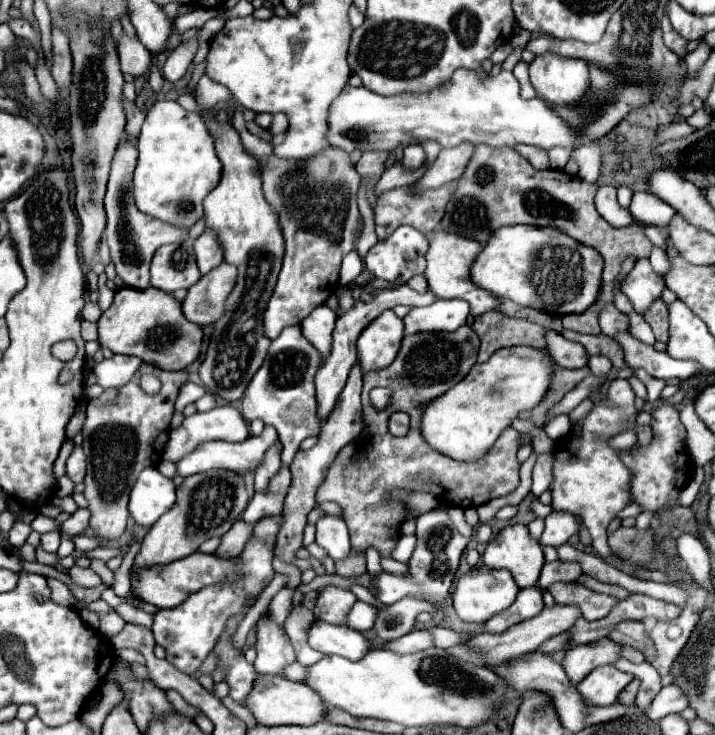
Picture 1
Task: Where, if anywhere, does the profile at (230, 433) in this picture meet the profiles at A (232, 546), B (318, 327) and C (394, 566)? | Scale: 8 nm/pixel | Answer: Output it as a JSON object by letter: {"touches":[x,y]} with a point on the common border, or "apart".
{"A":"apart","B":"apart","C":"apart"}

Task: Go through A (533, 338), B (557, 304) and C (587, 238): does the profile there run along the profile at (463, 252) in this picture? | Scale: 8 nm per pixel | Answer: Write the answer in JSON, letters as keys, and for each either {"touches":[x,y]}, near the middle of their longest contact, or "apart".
{"A":{"touches":[487,312]},"B":{"touches":[476,283]},"C":{"touches":[460,236]}}

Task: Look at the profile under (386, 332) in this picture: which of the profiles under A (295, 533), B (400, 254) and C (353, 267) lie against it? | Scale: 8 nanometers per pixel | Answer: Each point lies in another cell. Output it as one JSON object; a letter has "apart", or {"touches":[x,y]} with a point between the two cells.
{"A":{"touches":[361,367]},"B":"apart","C":"apart"}

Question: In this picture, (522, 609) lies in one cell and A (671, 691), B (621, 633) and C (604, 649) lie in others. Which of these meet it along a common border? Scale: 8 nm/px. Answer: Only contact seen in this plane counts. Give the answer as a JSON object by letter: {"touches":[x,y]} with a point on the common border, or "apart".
{"A":"apart","B":"apart","C":"apart"}

